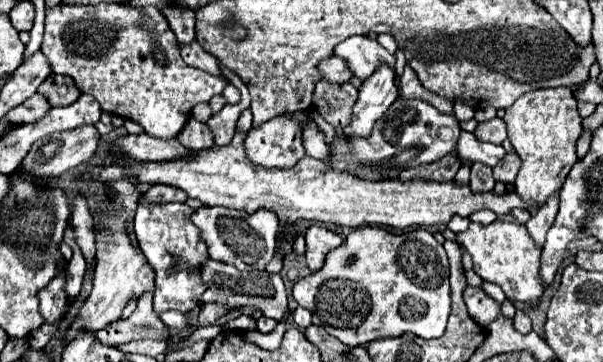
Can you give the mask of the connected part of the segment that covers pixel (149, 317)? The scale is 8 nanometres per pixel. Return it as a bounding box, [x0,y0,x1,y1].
[98,293,168,345]

